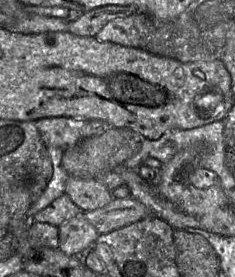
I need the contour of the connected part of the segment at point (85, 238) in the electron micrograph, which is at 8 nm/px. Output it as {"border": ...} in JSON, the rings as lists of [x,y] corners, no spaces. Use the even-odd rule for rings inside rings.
{"border":[[[83,212],[59,227],[59,249],[69,256],[78,256],[93,248],[100,233],[83,217]]]}

